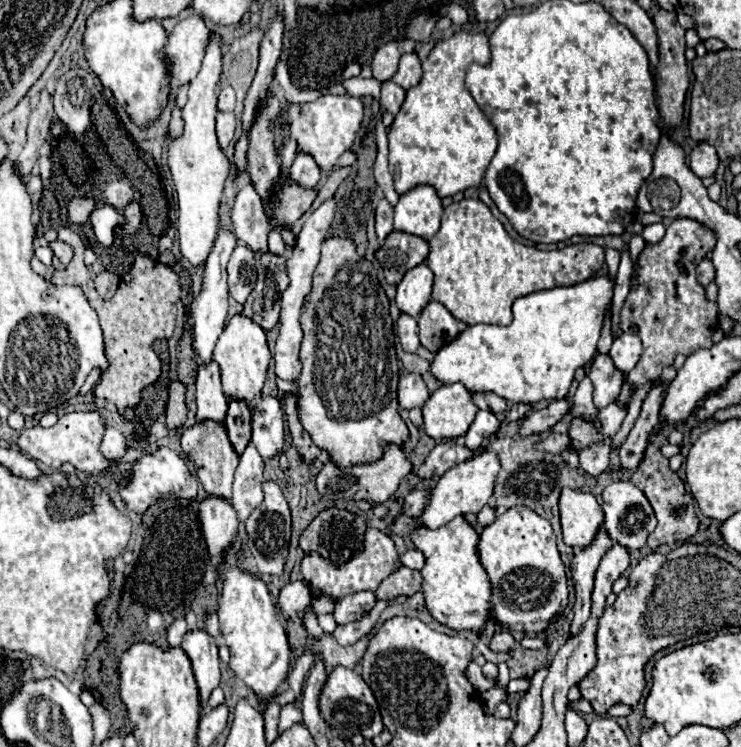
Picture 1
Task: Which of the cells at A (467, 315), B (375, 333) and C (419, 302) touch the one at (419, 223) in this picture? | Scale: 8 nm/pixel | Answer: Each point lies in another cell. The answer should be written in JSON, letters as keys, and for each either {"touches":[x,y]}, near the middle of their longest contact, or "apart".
{"A":{"touches":[439,225]},"B":"apart","C":"apart"}

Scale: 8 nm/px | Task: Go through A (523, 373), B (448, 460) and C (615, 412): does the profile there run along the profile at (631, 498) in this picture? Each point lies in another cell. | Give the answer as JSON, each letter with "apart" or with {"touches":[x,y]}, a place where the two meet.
{"A":"apart","B":"apart","C":"apart"}

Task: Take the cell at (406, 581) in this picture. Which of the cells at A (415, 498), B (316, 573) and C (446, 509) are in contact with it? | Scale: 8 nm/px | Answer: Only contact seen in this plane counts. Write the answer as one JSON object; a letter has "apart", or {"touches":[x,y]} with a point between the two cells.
{"A":"apart","B":{"touches":[385,579]},"C":"apart"}

